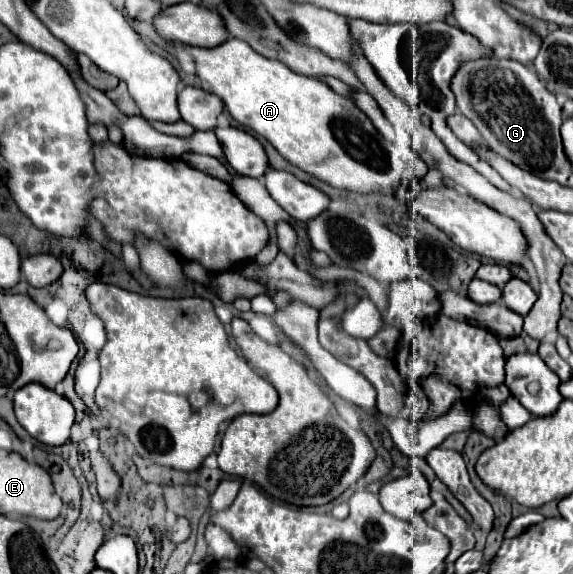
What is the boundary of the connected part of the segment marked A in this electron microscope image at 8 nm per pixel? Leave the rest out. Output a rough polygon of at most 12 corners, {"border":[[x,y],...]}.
{"border":[[229,38],[183,46],[205,92],[351,192],[427,174],[351,98]]}

